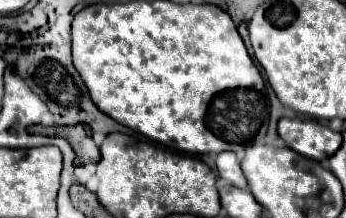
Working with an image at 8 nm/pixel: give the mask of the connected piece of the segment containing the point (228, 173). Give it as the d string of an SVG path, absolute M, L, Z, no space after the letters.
M232 151L220 153L216 159L216 165L218 165L218 175L222 179L230 181L234 187L240 187L240 189L246 187L246 177L240 169L240 161L236 159L236 153L232 153Z

